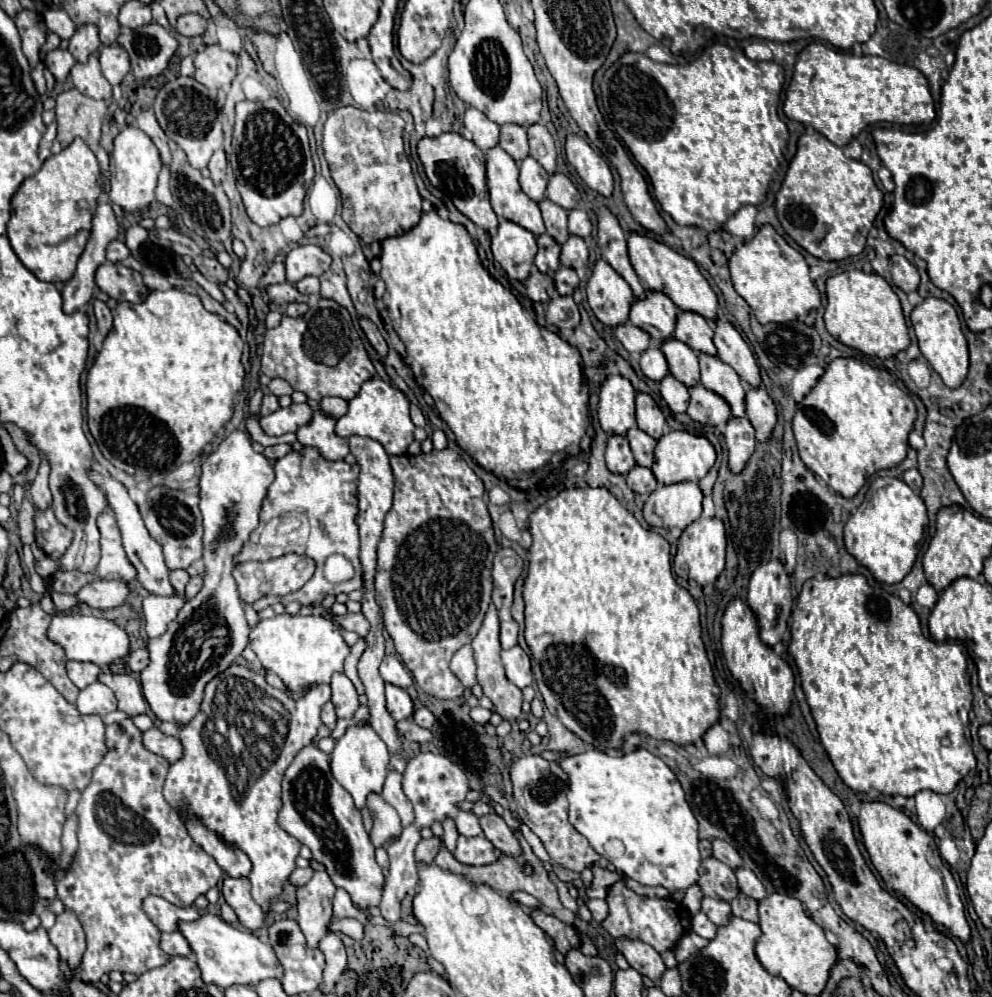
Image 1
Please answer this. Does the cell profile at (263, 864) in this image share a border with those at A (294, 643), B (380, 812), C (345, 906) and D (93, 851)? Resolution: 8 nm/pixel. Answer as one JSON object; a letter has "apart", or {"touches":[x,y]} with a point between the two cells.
{"A":{"touches":[320,684]},"B":"apart","C":"apart","D":{"touches":[165,797]}}

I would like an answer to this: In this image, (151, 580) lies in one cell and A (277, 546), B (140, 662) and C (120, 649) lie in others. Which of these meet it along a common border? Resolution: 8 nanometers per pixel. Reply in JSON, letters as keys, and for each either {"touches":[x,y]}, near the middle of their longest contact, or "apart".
{"A":"apart","B":"apart","C":"apart"}

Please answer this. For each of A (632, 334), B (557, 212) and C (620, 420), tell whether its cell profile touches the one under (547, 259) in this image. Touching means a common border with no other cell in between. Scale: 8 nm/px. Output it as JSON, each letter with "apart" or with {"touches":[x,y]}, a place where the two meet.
{"A":"apart","B":{"touches":[553,239]},"C":"apart"}

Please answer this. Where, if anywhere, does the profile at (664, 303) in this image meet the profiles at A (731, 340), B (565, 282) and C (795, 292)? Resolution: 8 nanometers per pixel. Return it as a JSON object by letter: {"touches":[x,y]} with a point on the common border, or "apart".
{"A":"apart","B":"apart","C":"apart"}

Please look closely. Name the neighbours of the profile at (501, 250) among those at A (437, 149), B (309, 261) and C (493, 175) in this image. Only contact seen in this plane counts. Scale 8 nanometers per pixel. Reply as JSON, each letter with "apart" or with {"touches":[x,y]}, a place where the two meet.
{"A":{"touches":[496,228]},"B":"apart","C":{"touches":[520,225]}}

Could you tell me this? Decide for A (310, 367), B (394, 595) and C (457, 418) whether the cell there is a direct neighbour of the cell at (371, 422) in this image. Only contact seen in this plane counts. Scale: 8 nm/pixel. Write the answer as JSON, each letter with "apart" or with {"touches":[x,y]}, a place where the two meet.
{"A":{"touches":[361,387]},"B":{"touches":[398,454]},"C":"apart"}

